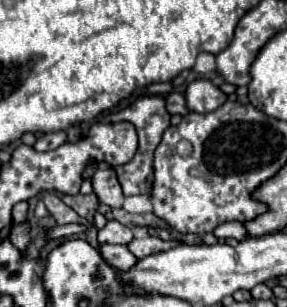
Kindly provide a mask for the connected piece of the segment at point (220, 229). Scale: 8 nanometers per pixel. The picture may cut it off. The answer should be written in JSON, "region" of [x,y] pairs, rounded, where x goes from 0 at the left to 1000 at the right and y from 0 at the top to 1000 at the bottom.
{"region":[[[833,720],[770,730],[746,746],[742,762],[760,779],[819,775],[829,785],[843,785],[854,772],[868,772],[868,759],[854,752],[854,733],[833,726]]]}

